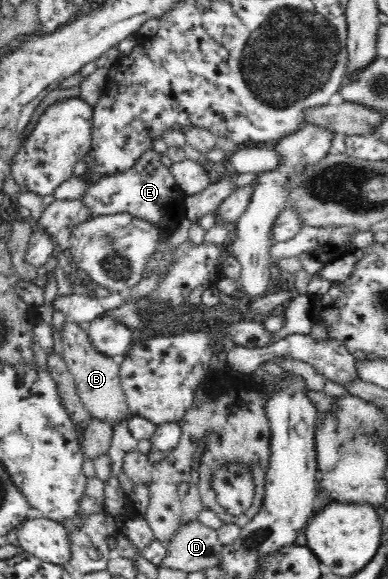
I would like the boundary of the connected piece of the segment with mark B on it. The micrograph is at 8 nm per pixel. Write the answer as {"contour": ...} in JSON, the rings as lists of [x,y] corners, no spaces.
{"contour":[[[69,319],[64,322],[59,332],[60,346],[62,346],[61,355],[74,377],[77,394],[92,418],[96,417],[108,421],[113,426],[124,414],[127,413],[131,417],[119,379],[120,362],[119,359],[106,356],[96,349],[92,345],[90,337],[86,335],[85,327],[85,324],[74,323]]]}

